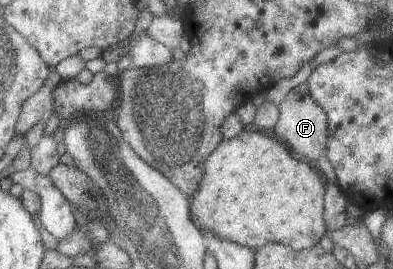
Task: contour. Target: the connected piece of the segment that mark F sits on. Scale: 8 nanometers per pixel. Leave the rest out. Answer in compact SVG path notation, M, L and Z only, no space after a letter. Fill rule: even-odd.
M308 82L291 89L279 104L279 120L274 133L291 149L292 153L316 166L316 161L327 155L329 125L326 112L310 95Z

